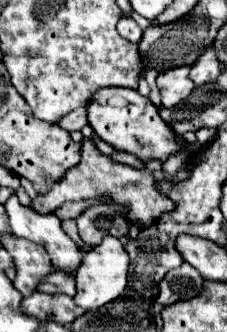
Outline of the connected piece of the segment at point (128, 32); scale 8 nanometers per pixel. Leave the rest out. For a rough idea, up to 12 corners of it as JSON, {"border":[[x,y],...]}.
{"border":[[120,18],[116,28],[130,42],[140,42],[142,28],[130,18]]}

